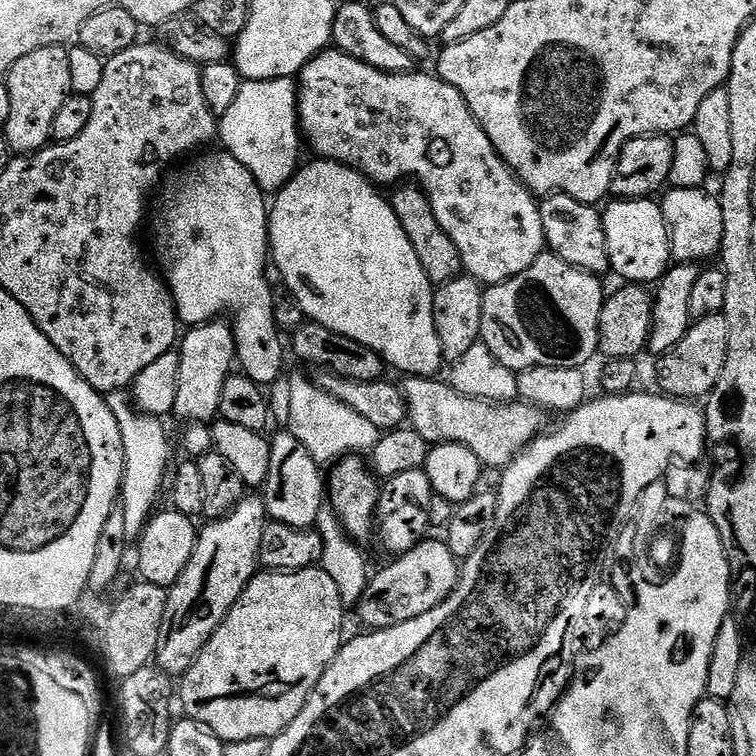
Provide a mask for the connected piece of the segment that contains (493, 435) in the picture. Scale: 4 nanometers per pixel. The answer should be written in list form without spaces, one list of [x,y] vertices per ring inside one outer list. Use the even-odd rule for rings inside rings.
[[[409,376],[403,381],[402,391],[404,401],[408,404],[408,420],[410,427],[425,439],[429,446],[437,444],[465,444],[466,447],[480,459],[485,469],[497,468],[503,470],[545,431],[544,418],[546,412],[535,404],[527,402],[493,402],[479,400],[458,394],[451,383],[440,381],[440,378],[430,376]]]

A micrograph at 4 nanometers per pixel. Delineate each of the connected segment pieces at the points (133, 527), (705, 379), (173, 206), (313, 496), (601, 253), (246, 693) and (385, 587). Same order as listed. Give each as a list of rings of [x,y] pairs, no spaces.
[[[113,395],[108,405],[122,430],[124,442],[124,481],[120,484],[118,504],[126,514],[126,538],[129,542],[136,542],[157,509],[160,491],[166,488],[164,475],[168,472],[168,432],[164,429],[163,419],[139,411],[137,405],[125,396]]]
[[[723,314],[695,321],[682,338],[682,342],[678,342],[671,352],[663,353],[659,391],[675,396],[677,400],[689,402],[707,397],[716,387],[718,378],[722,374],[722,366],[726,366],[726,342],[729,331]]]
[[[217,150],[209,156],[197,155],[193,164],[188,164],[172,181],[169,179],[163,185],[164,197],[160,200],[160,213],[156,216],[156,256],[160,259],[158,263],[159,271],[162,273],[163,279],[166,281],[168,291],[172,294],[172,301],[176,304],[176,314],[181,321],[185,320],[185,325],[195,326],[197,324],[207,324],[215,321],[223,312],[229,312],[233,316],[234,331],[236,333],[236,355],[238,364],[243,375],[248,376],[255,384],[261,386],[271,386],[277,379],[285,375],[284,370],[284,348],[286,352],[286,344],[280,341],[282,337],[282,329],[276,324],[276,306],[274,303],[274,295],[272,296],[272,288],[268,285],[268,280],[264,277],[264,271],[270,268],[270,245],[268,243],[268,218],[270,215],[270,204],[266,199],[266,194],[258,186],[258,182],[254,178],[254,174],[250,174],[250,170],[246,170],[246,166],[242,166],[242,162],[238,162],[238,158],[234,158],[230,153]]]
[[[280,430],[277,436],[271,437],[272,449],[270,450],[270,474],[266,478],[262,489],[262,499],[269,517],[277,524],[285,524],[291,528],[312,528],[315,525],[318,514],[326,507],[326,476],[321,465],[310,458],[310,450],[294,438],[290,430]]]
[[[561,192],[539,201],[542,230],[547,247],[561,260],[584,272],[604,274],[609,271],[608,247],[604,233],[603,215],[593,205],[583,204]]]
[[[319,566],[297,572],[257,571],[246,590],[242,590],[238,602],[234,602],[230,614],[226,614],[210,642],[206,642],[190,670],[179,681],[178,704],[184,707],[183,715],[206,726],[225,744],[246,742],[250,738],[271,741],[298,718],[322,674],[345,644],[344,612],[346,605],[342,602],[338,582]]]
[[[421,539],[409,552],[399,553],[393,564],[386,565],[377,576],[375,573],[369,579],[359,604],[354,608],[365,629],[379,630],[410,622],[410,618],[418,618],[434,610],[434,606],[441,604],[455,590],[456,583],[460,581],[461,561],[443,539],[428,539]]]

